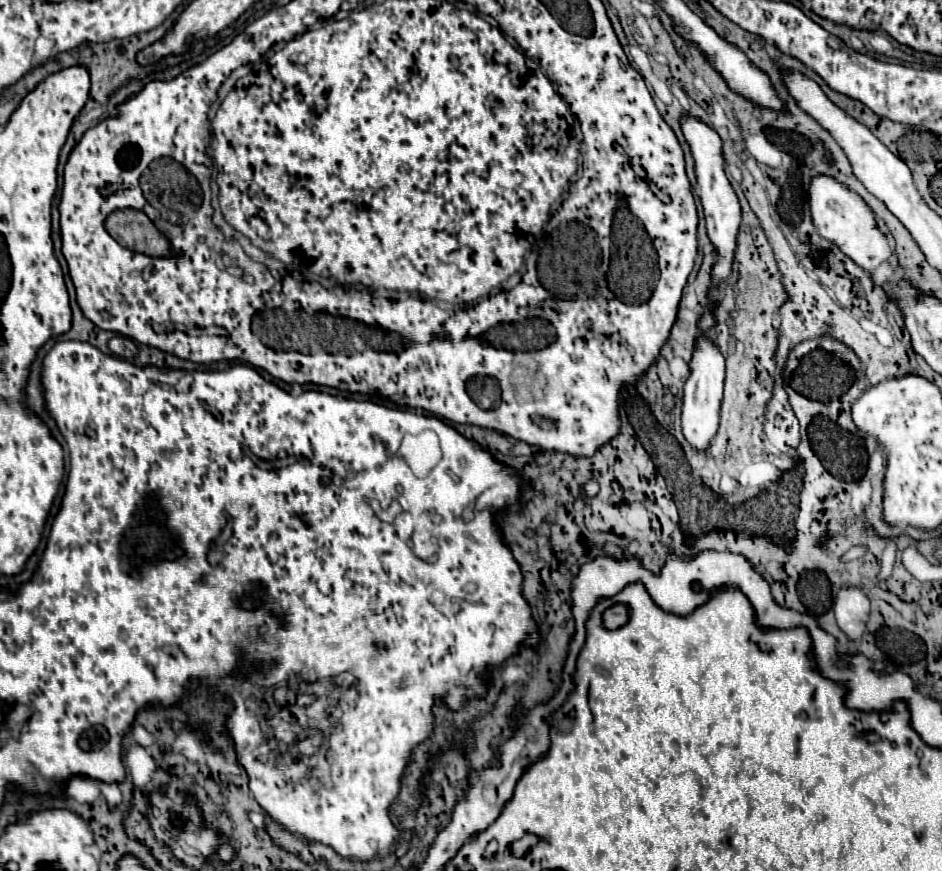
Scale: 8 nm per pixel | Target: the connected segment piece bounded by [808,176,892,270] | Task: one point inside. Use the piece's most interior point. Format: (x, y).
(840, 215)

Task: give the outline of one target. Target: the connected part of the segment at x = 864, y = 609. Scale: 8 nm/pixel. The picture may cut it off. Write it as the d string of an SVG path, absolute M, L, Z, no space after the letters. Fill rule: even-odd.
M840 588L834 600L834 614L838 626L846 632L846 636L850 640L860 640L870 618L870 600L862 592L862 588Z

